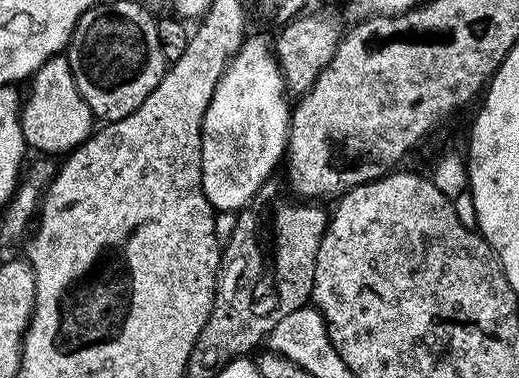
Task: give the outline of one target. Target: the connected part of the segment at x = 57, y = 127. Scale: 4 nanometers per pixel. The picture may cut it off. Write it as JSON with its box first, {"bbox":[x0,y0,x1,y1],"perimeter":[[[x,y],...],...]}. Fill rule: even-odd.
{"bbox":[21,55,95,154],"perimeter":[[[68,55],[52,56],[39,71],[33,73],[29,86],[29,97],[24,97],[21,106],[21,129],[30,149],[68,154],[89,139],[95,128],[95,117],[75,86]]]}

